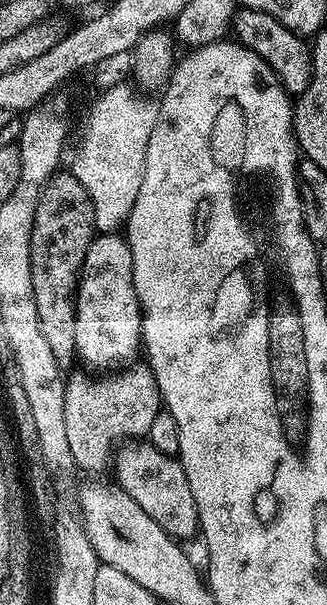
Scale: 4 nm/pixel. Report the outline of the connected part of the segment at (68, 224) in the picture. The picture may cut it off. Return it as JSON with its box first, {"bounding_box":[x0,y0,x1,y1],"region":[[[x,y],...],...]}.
{"bounding_box":[31,171,95,371],"region":[[[69,171],[54,173],[41,192],[39,207],[35,207],[35,223],[31,227],[31,287],[35,291],[39,327],[43,327],[48,345],[65,371],[74,368],[77,283],[87,247],[95,236],[95,223],[91,196],[79,179]]]}

